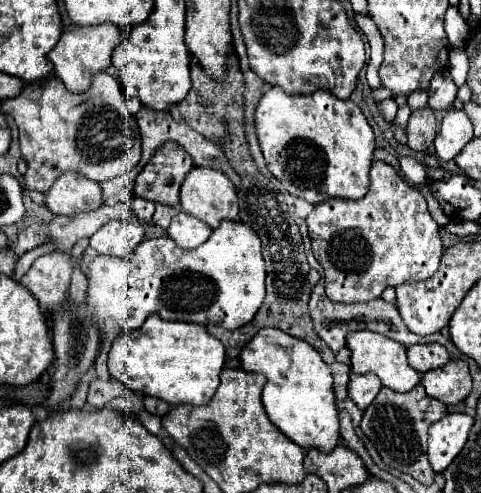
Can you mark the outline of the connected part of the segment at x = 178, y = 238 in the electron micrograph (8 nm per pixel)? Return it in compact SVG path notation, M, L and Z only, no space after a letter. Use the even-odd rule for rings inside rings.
M183 211L171 219L171 225L167 229L169 237L183 249L195 249L203 245L209 239L211 231L213 229L209 225Z

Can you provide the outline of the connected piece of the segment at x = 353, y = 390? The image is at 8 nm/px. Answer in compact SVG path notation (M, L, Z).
M349 373L349 397L351 401L359 407L359 409L367 409L367 405L377 397L379 389L381 389L381 381L377 375L373 373L365 373L365 375L357 375L357 373Z

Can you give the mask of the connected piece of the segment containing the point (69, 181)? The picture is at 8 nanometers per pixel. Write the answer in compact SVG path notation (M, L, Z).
M75 171L63 173L45 195L47 207L55 215L75 215L95 211L99 209L99 205L103 205L103 193L99 183Z

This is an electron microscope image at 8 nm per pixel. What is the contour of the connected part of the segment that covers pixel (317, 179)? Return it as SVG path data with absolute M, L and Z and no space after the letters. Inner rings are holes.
M271 87L263 93L255 111L255 135L267 169L295 197L317 205L331 197L361 199L369 189L367 173L375 137L361 109L349 99L337 99L323 89L311 95L289 95Z

